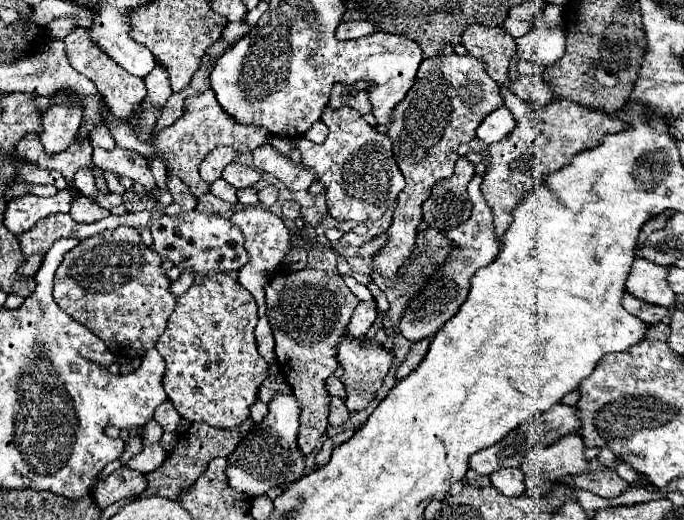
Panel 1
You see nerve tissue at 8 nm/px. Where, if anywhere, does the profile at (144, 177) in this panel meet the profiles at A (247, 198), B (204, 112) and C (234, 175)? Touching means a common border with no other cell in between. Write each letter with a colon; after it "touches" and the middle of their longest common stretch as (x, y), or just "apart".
A: apart
B: touches (134, 150)
C: apart

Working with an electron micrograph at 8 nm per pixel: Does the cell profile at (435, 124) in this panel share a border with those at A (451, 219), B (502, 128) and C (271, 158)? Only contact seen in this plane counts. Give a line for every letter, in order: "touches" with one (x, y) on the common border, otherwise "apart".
A: touches (435, 186)
B: touches (486, 116)
C: touches (402, 189)

